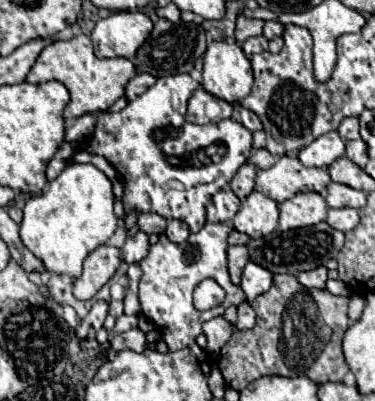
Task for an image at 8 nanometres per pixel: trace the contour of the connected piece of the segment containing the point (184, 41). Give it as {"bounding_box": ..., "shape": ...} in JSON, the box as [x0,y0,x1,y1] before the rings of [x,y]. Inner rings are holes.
{"bounding_box":[136,18,206,78],"shape":[[[160,18],[154,24],[154,30],[146,38],[146,42],[138,48],[136,52],[136,72],[146,72],[156,78],[170,76],[170,74],[180,74],[180,72],[190,72],[194,68],[194,62],[206,52],[206,34],[204,28],[198,24],[188,24],[188,22],[170,22],[166,18]]]}

